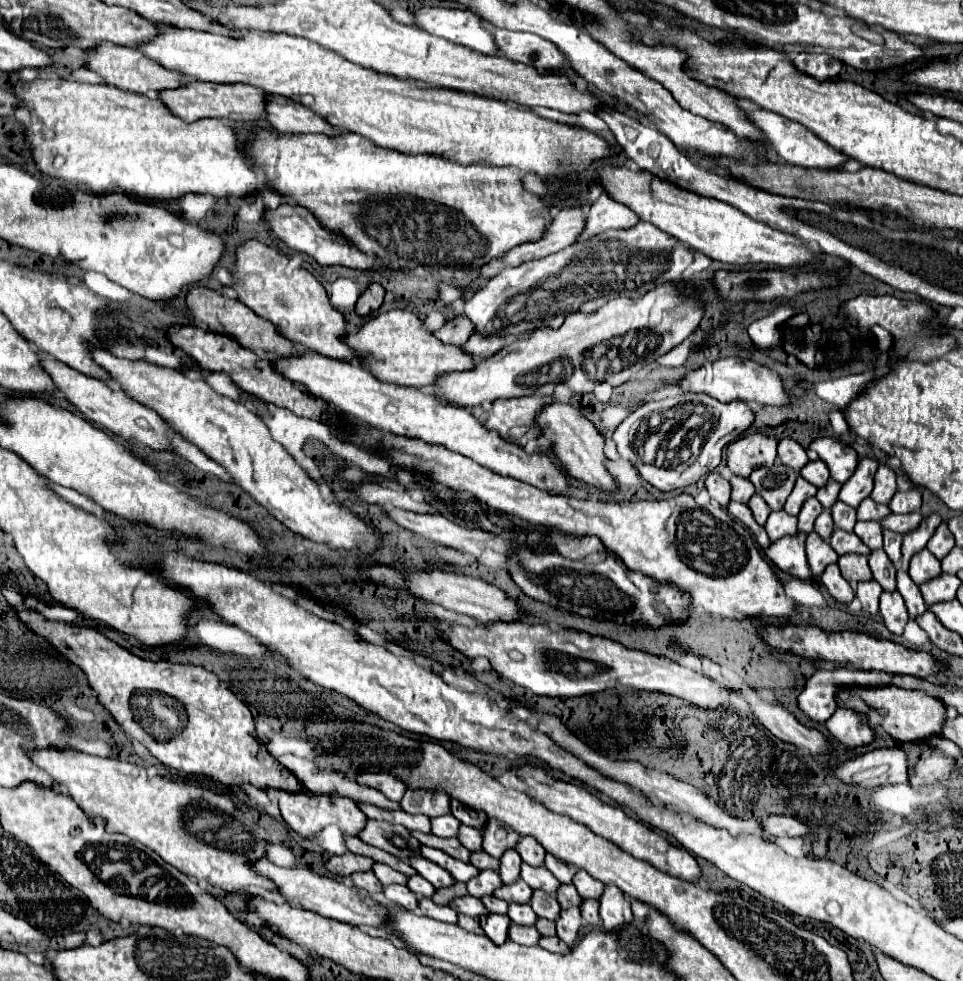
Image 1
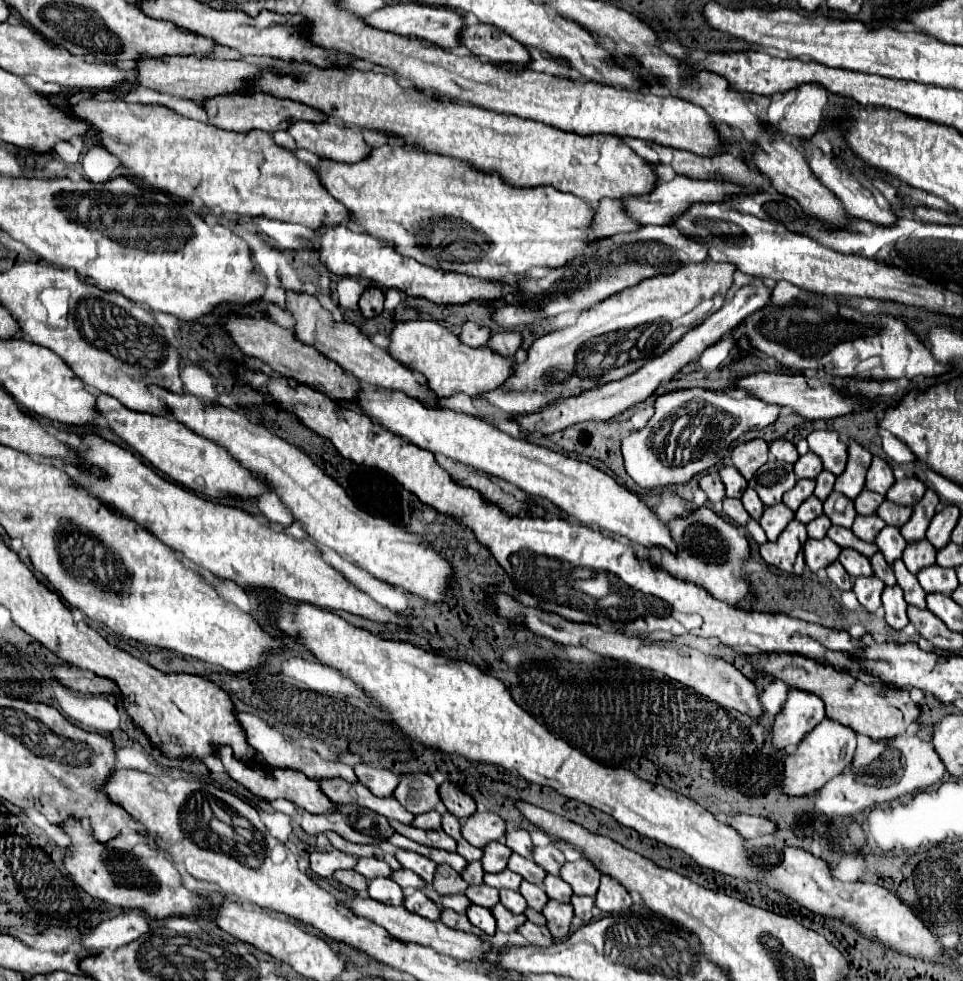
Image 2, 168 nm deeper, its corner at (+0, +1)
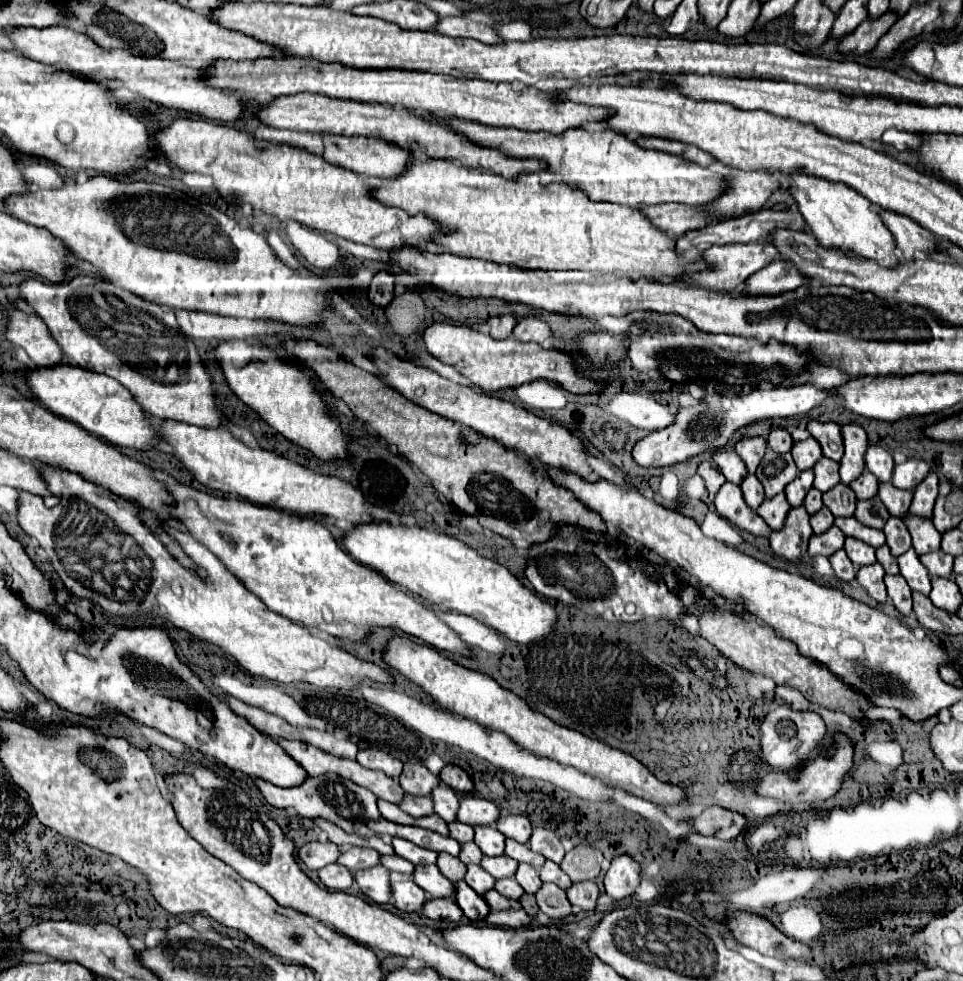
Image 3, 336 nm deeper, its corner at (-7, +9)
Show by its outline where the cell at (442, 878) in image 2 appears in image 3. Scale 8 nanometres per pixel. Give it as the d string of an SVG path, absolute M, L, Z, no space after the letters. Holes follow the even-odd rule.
M440 853L440 855L438 855L436 867L438 867L452 883L462 881L464 875L466 875L466 865L460 863L458 857L452 857L452 855L448 855L448 853Z

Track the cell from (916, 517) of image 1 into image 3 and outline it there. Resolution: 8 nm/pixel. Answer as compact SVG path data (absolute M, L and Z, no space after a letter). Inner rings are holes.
M892 483L878 485L878 497L894 517L904 517L912 503L912 491L904 491L894 487Z

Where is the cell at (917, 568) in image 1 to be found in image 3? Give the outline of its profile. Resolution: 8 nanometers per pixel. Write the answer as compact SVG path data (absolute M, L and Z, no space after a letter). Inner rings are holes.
M908 513L908 517L904 517L904 523L912 535L912 547L916 549L918 555L930 553L940 549L940 533L936 531L936 527L932 525L930 519L924 517L914 517Z

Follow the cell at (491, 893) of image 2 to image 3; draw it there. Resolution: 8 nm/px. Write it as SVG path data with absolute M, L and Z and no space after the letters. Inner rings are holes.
M466 865L466 877L464 877L464 881L478 893L478 895L482 895L484 891L490 891L492 887L494 887L494 883L496 883L496 879L490 875L490 873L486 873L480 865Z

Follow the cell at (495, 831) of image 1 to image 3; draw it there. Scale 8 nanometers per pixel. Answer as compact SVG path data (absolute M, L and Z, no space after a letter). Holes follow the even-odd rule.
M464 795L460 801L460 809L456 819L460 823L468 823L468 825L496 825L500 817L500 811L494 803L474 797L474 795Z

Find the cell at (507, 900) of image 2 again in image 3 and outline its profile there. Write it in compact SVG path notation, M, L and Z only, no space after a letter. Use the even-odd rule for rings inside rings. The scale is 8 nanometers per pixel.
M500 879L500 881L496 881L494 889L508 899L520 899L520 895L524 893L522 887L516 883L516 879Z

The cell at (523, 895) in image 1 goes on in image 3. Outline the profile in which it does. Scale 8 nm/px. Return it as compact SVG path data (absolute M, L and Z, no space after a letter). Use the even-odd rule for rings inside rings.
M484 855L480 861L480 867L484 867L494 879L502 879L502 877L514 877L518 863L508 855L498 855L498 857Z

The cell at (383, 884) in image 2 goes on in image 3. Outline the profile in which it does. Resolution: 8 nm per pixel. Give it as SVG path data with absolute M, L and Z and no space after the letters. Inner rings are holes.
M382 865L354 871L354 881L358 883L360 891L370 897L374 903L388 903L390 901L390 879L388 869Z

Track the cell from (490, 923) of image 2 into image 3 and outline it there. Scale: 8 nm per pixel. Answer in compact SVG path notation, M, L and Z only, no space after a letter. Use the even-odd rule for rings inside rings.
M464 881L454 883L454 887L456 887L456 897L454 899L468 919L480 921L490 913L488 903L484 903L484 899L480 895L476 895L476 891L472 891Z

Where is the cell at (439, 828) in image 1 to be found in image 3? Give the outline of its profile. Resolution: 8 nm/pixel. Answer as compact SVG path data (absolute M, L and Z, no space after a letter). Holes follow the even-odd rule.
M404 795L404 799L400 801L400 809L412 817L426 817L426 815L434 813L434 801L428 795L424 795L424 797Z

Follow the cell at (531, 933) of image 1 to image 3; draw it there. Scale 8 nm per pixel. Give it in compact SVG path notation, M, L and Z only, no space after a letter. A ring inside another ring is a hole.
M486 891L486 893L482 895L482 899L488 903L488 907L490 907L492 911L500 911L500 909L520 909L520 903L518 903L518 901L512 901L512 899L508 899L508 897L502 897L502 895L496 893L496 891Z

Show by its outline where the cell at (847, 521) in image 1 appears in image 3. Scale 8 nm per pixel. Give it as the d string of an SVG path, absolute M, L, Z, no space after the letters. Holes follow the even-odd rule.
M838 483L830 491L826 491L822 499L824 499L824 505L832 511L834 517L852 517L854 515L856 495L848 485Z

